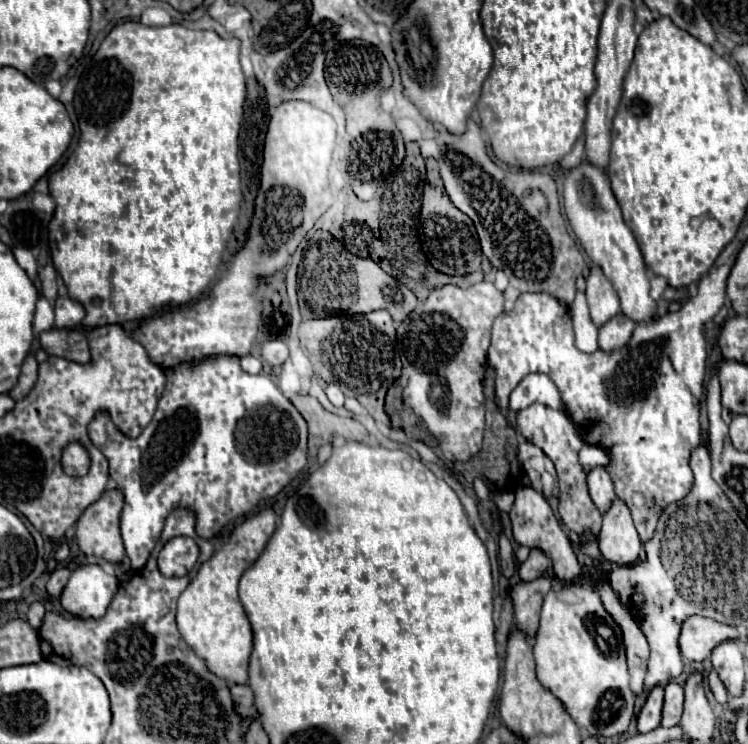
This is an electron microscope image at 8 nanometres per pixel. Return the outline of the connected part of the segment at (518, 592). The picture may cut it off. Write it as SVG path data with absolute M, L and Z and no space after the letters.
M537 578L531 582L517 582L511 590L515 606L515 624L527 636L535 636L539 628L539 612L545 594L551 590L551 578Z

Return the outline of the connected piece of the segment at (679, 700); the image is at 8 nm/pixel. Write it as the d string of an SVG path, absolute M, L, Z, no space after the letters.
M667 684L665 688L665 702L663 702L663 720L661 726L677 726L683 714L683 688L679 684Z

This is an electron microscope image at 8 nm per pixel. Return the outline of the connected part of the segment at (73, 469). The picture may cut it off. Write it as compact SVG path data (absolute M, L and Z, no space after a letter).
M69 444L63 450L63 470L69 476L85 476L89 470L89 456L81 444Z

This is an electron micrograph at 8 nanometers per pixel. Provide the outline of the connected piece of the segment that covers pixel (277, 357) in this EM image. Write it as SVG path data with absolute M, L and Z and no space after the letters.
M269 340L269 342L265 342L263 348L261 348L261 356L263 356L263 360L265 360L271 368L277 368L277 366L281 366L281 364L287 360L289 350L287 350L285 342L281 342L281 340Z

